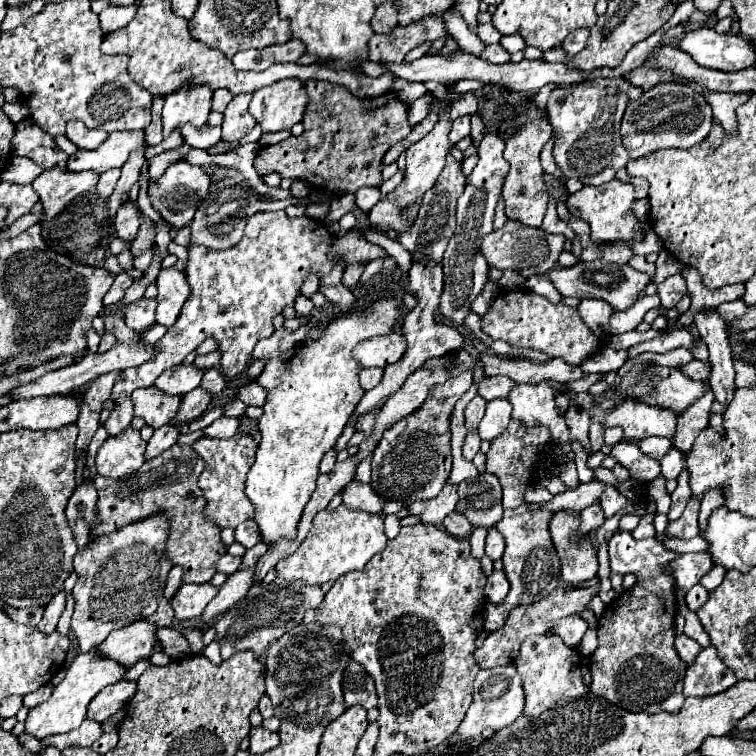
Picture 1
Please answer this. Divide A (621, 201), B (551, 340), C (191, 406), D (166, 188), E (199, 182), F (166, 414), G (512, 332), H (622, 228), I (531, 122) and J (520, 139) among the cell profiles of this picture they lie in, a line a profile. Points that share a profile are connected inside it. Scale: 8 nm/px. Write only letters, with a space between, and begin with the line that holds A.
A H
B G
C
D E
F
I J

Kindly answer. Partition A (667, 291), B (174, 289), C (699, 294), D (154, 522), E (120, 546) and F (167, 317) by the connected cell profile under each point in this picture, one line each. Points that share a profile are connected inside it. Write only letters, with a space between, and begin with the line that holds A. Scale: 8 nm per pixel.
A
B F
C
D E

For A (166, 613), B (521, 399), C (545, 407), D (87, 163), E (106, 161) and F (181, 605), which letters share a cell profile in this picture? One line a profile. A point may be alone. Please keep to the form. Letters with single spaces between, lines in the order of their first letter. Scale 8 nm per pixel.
A
B C
D E
F

